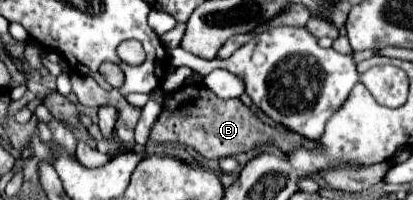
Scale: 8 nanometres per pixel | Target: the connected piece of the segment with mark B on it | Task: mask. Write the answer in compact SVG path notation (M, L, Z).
M189 84L165 96L163 110L159 118L155 120L155 124L151 126L149 140L159 142L159 144L161 142L187 144L187 146L193 146L205 158L235 156L235 154L241 154L253 148L255 144L265 144L265 142L277 144L277 148L281 148L283 152L291 152L299 146L311 148L311 140L301 138L299 134L291 134L287 130L283 134L283 128L271 128L263 124L257 118L257 114L253 114L239 98L221 100L203 84L201 86Z

